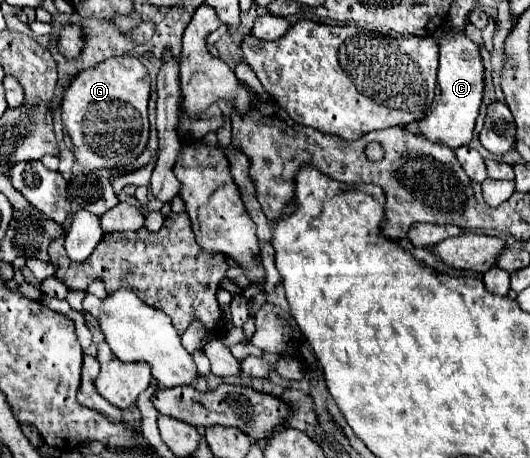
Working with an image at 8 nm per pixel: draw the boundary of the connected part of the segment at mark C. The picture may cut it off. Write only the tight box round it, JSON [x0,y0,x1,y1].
[419,25,483,149]

